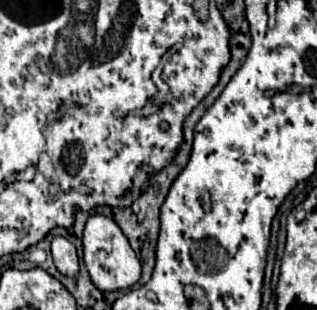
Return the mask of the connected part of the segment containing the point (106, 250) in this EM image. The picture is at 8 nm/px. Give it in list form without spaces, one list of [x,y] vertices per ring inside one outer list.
[[[92,214],[86,222],[82,240],[84,240],[84,262],[90,280],[98,290],[102,292],[124,290],[140,280],[138,256],[134,254],[132,246],[128,244],[128,238],[120,232],[120,226],[112,218],[106,218],[104,214]]]

